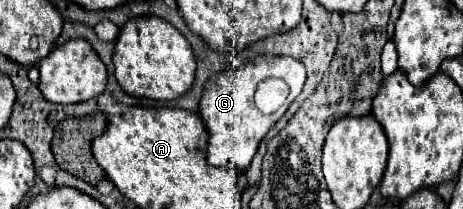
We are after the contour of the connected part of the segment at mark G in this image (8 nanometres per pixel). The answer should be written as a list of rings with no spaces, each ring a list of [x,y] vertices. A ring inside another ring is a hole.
[[[258,56],[256,60],[248,62],[244,68],[236,70],[236,74],[224,72],[214,78],[210,78],[204,86],[204,94],[200,100],[200,116],[210,132],[210,144],[208,144],[208,162],[212,166],[226,166],[236,172],[246,172],[254,154],[258,152],[258,146],[262,138],[268,134],[268,130],[284,116],[292,100],[300,94],[306,80],[306,70],[298,60],[292,60],[290,56]],[[266,78],[282,78],[290,86],[290,96],[286,104],[272,116],[264,116],[254,102],[256,86]]]

